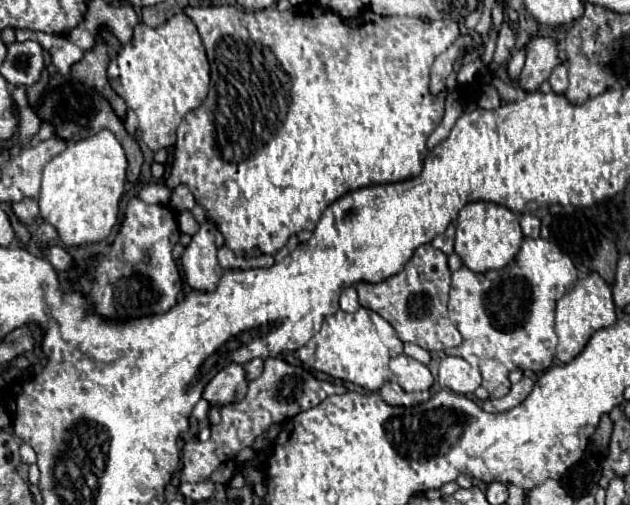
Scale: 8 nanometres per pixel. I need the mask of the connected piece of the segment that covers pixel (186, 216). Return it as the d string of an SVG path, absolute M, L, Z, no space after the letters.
M181 211L179 213L179 229L181 229L181 233L187 233L187 235L195 235L199 231L199 225L193 219L191 211Z

